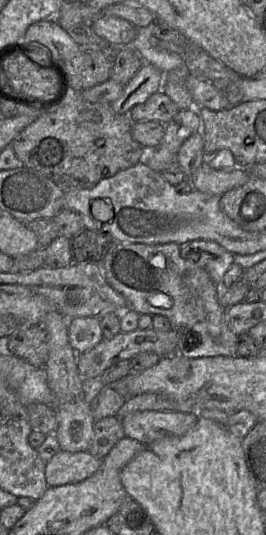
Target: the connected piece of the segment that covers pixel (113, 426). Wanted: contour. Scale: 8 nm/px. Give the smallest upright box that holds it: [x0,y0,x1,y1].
[88,417,125,459]

